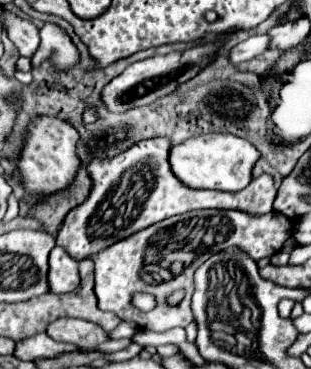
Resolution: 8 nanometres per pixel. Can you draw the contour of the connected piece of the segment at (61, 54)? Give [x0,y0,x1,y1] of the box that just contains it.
[31,23,81,71]

